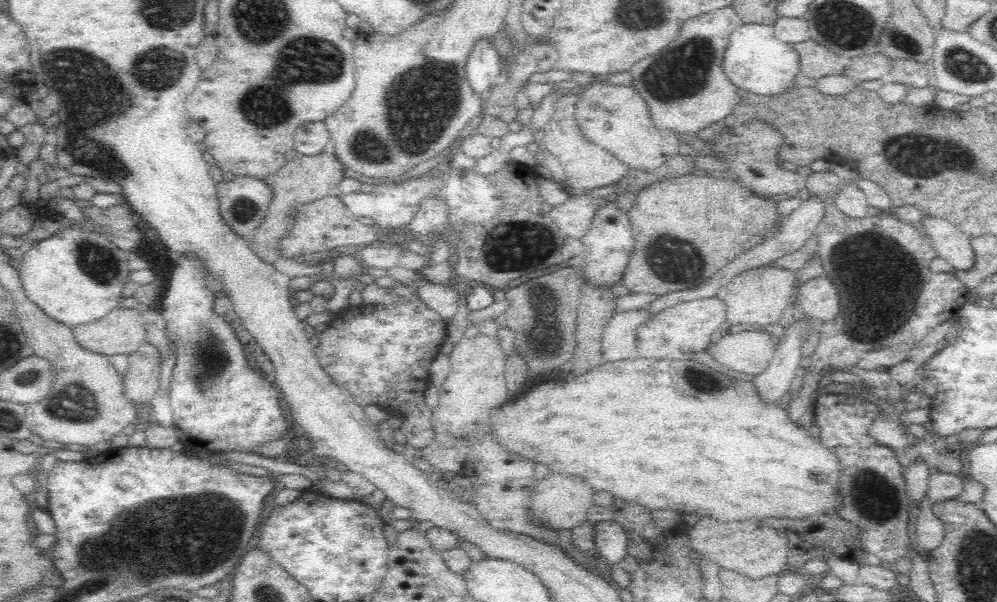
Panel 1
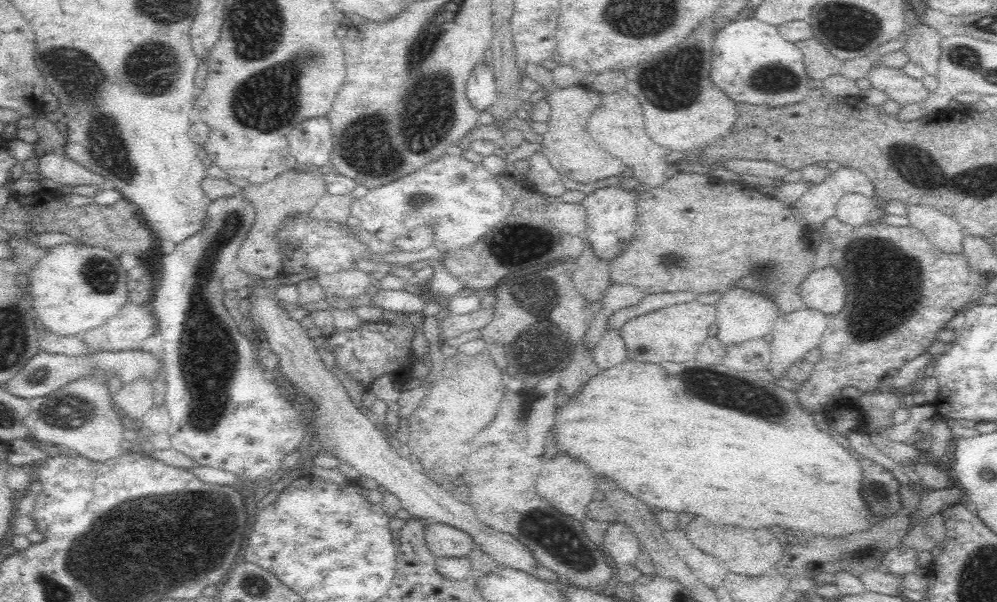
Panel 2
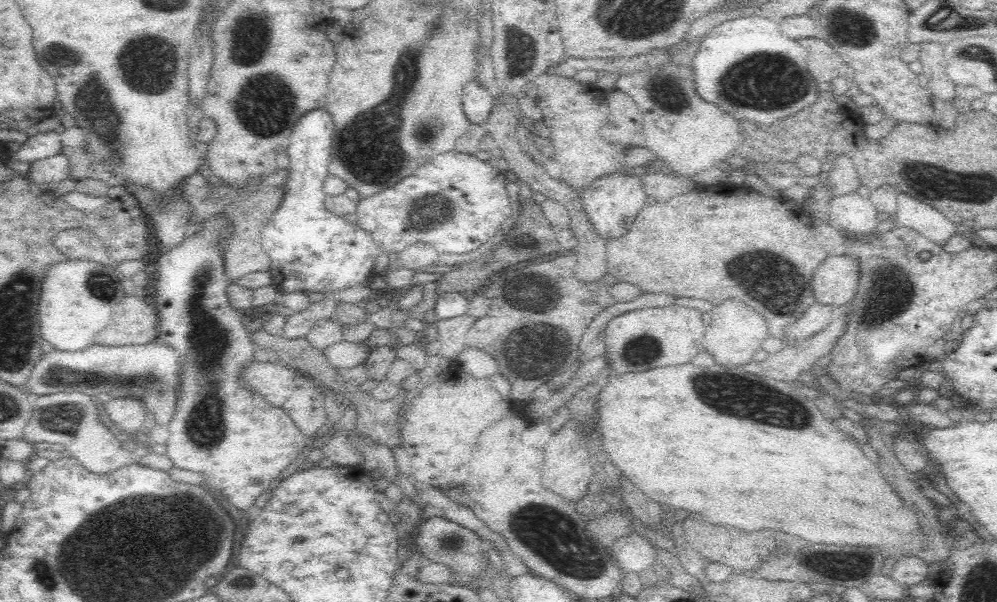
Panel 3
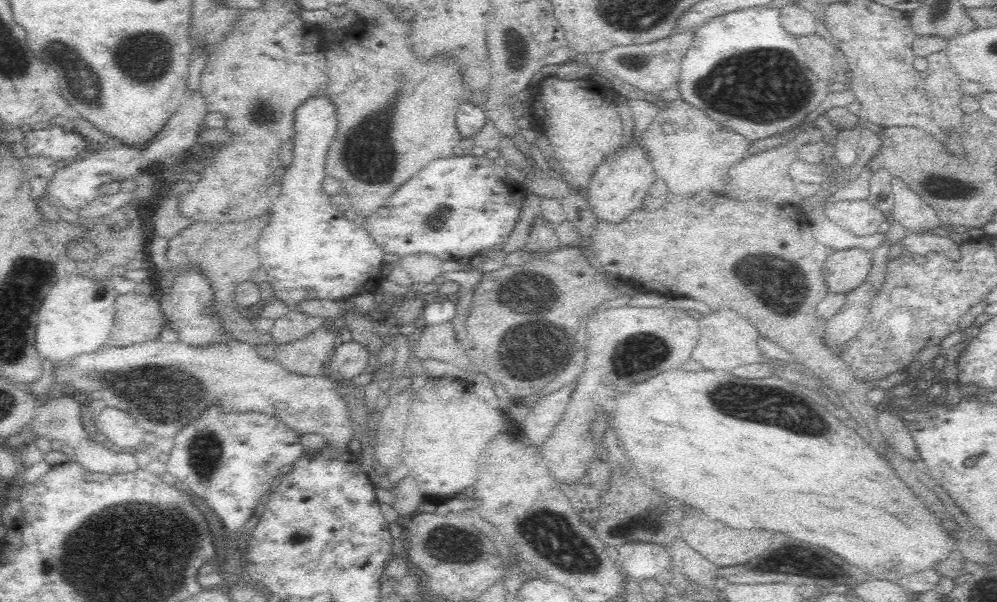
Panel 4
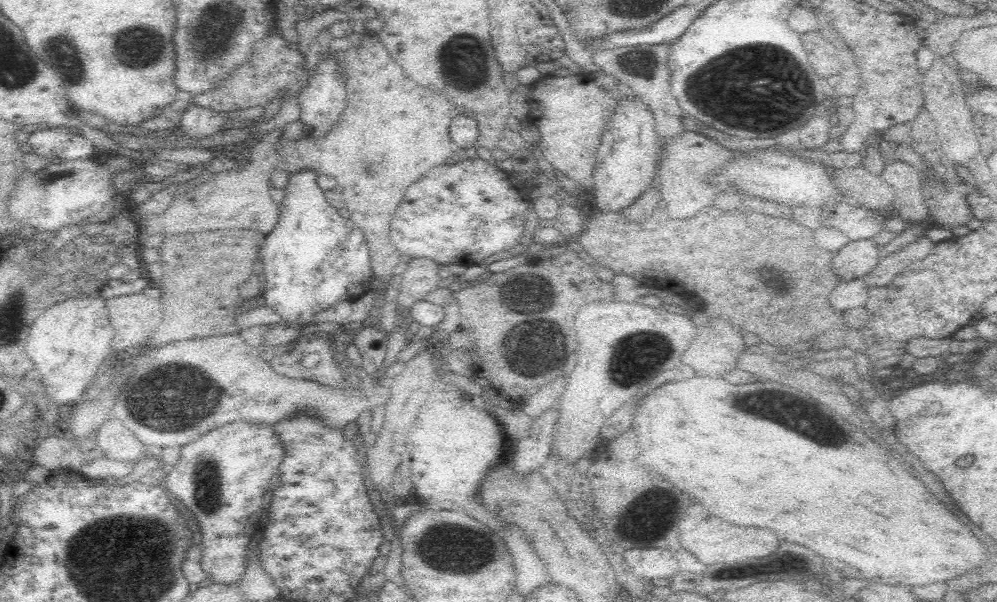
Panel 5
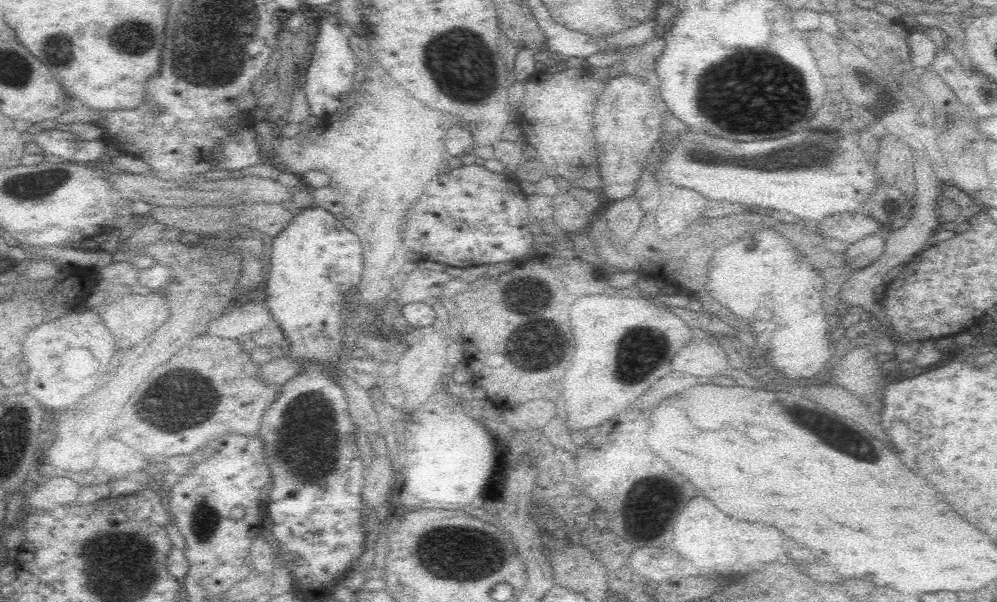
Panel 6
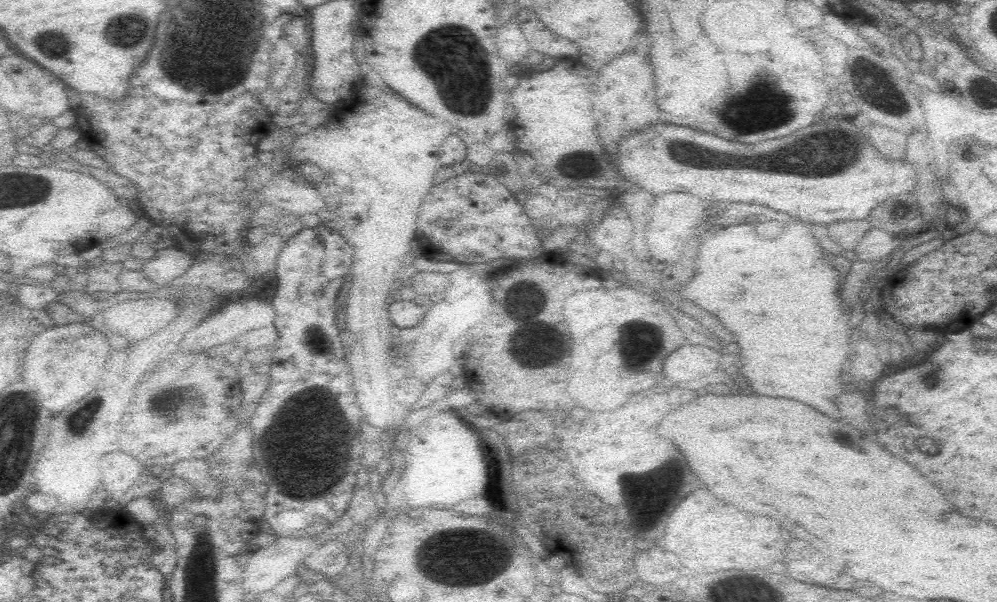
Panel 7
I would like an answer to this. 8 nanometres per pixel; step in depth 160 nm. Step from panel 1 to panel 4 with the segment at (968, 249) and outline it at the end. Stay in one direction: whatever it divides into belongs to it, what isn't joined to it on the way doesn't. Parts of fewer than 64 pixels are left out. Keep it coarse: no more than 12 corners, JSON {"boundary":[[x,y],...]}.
{"boundary":[[892,176],[896,200],[890,213],[906,231],[940,225],[935,210],[902,179]]}

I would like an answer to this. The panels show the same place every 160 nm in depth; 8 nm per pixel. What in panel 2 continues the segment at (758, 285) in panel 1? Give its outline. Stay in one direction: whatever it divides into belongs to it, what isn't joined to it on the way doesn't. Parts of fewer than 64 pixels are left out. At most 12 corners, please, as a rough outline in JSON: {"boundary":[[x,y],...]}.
{"boundary":[[728,290],[716,302],[724,346],[762,338],[778,320],[764,296]]}

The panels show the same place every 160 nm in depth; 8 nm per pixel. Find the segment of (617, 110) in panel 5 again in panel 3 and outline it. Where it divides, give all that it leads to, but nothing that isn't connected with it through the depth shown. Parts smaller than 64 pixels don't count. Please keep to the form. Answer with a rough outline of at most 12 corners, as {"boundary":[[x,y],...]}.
{"boundary":[[604,174],[580,191],[603,239],[630,230],[648,197],[638,175]]}

